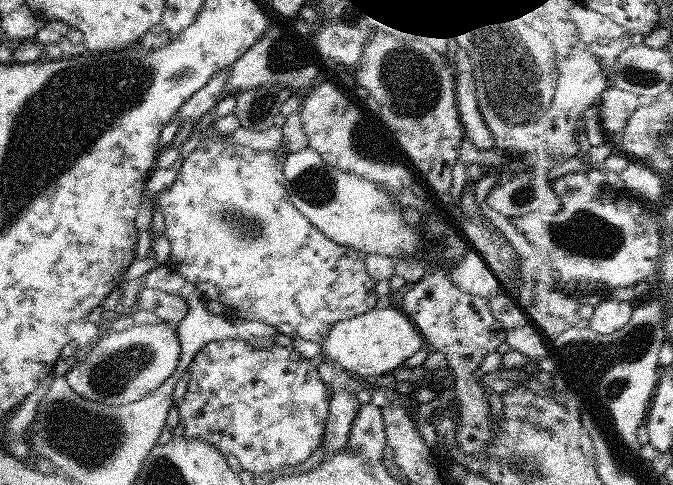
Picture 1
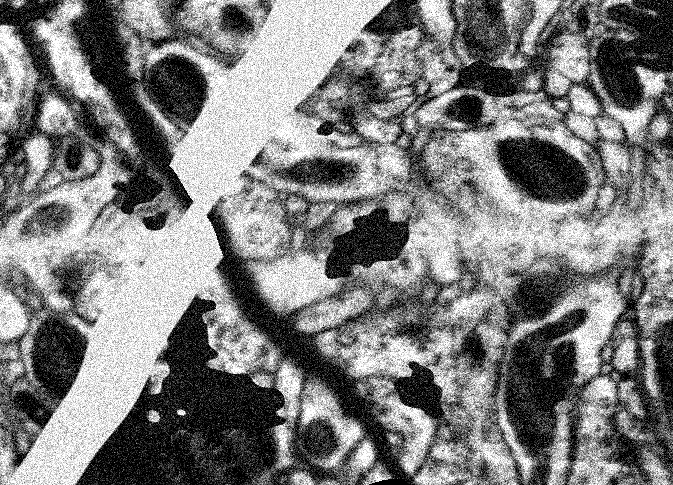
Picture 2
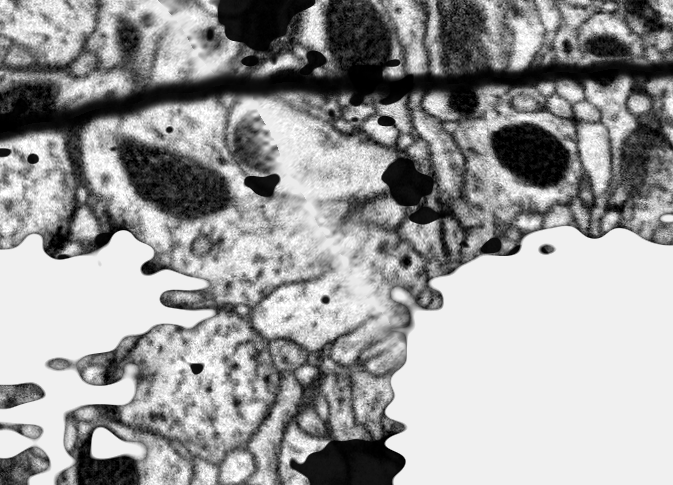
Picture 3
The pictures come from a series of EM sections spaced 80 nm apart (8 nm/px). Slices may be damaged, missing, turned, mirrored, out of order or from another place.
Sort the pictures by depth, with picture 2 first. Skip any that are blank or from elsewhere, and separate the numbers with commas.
2, 3, 1

